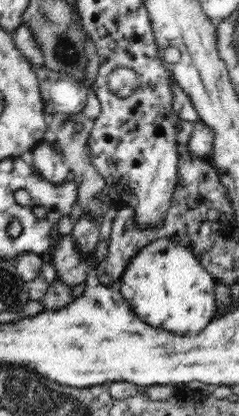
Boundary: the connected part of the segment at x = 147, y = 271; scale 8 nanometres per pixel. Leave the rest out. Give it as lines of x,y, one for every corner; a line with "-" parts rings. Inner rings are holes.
172,238
154,239
142,246
122,270
119,292
130,308
144,322
176,334
200,332
217,312
214,297
215,279
202,266
190,247

